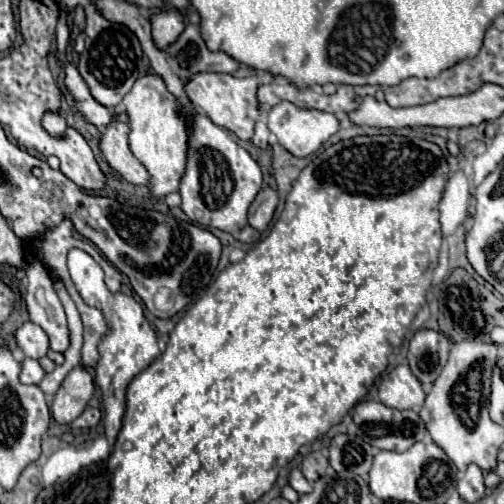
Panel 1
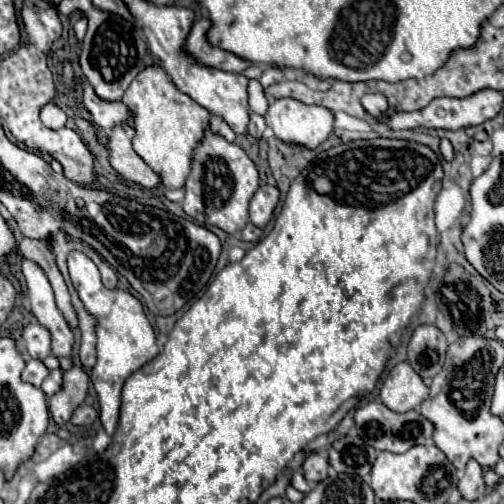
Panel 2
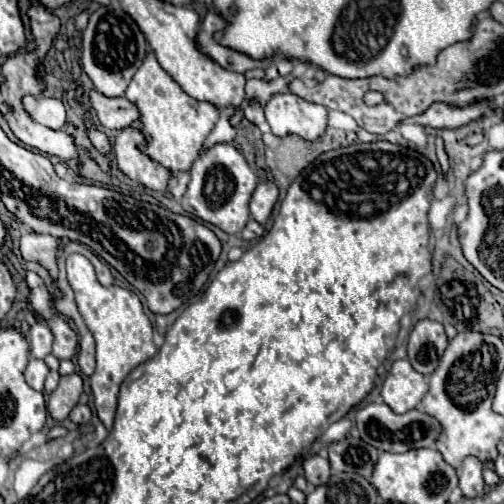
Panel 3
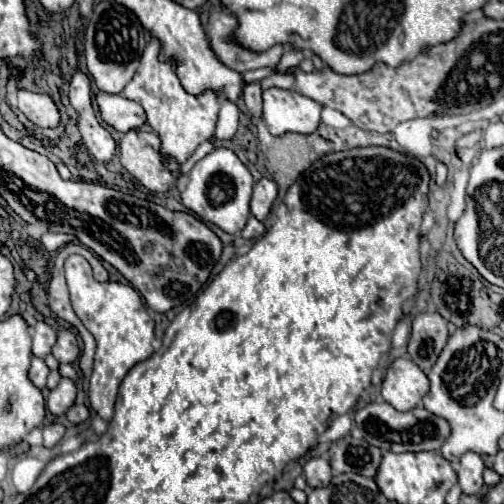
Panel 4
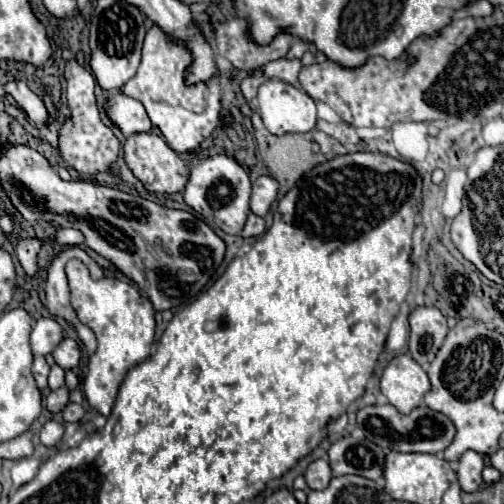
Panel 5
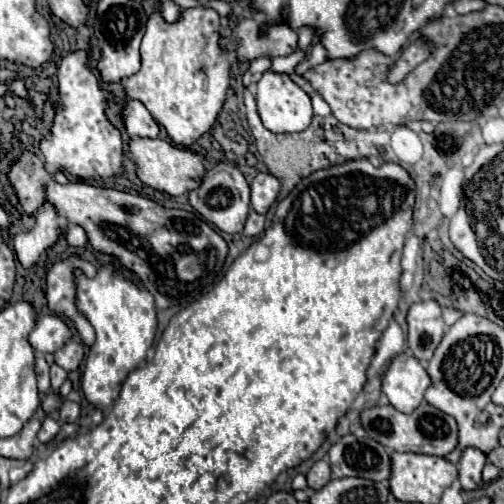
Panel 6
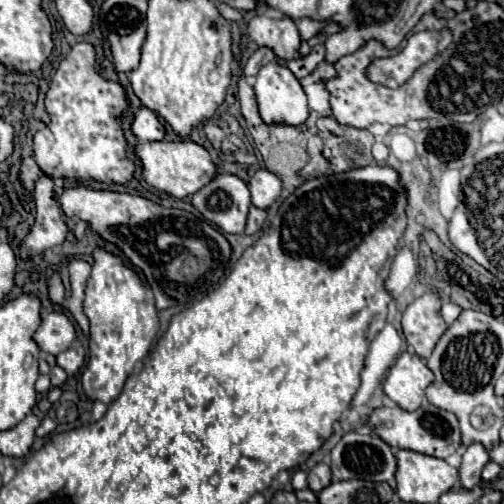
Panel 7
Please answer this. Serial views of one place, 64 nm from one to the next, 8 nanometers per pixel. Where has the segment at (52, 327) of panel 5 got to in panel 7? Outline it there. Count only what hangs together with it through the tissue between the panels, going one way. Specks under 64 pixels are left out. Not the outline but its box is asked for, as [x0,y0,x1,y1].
[34,312,76,356]

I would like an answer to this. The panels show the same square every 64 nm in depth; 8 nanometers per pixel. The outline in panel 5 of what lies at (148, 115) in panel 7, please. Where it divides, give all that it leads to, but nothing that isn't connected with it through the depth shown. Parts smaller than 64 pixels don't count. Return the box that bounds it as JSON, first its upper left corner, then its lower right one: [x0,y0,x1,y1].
[104,92,150,136]

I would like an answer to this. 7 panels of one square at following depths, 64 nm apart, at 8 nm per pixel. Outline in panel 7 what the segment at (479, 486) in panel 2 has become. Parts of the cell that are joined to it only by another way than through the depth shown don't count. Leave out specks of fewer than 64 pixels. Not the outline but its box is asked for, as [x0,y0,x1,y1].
[460,444,490,490]

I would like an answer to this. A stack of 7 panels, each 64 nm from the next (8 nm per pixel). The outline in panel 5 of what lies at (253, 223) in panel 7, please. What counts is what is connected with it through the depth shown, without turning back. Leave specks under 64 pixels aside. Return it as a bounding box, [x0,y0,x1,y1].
[242,214,266,238]

